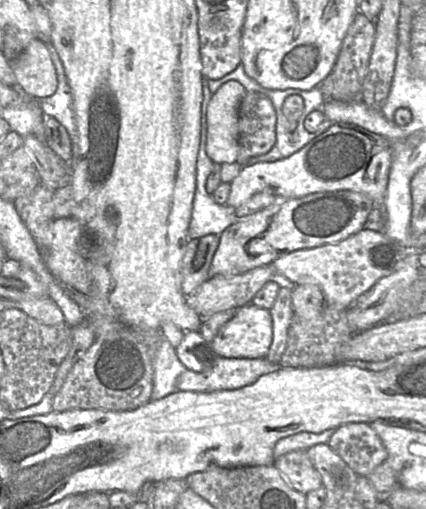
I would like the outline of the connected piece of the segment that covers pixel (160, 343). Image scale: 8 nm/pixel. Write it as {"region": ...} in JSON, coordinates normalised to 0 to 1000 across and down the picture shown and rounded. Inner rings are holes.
{"region":[[[317,644],[317,654],[338,666],[359,701],[362,743],[354,786],[380,784],[415,766],[415,743],[439,723],[373,646]]]}

